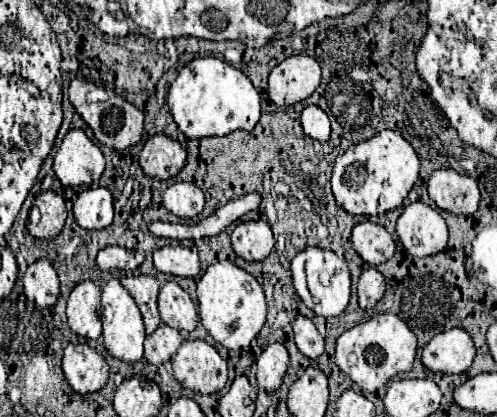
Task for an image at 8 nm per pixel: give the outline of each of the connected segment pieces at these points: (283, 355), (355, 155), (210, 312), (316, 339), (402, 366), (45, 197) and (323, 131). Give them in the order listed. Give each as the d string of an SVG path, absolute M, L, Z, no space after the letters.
M274 342L264 348L264 352L258 358L258 388L266 392L276 392L282 386L282 378L286 374L290 360L288 360L288 350L282 342Z
M382 130L376 136L350 146L334 162L332 192L336 202L350 214L376 216L402 206L410 188L418 180L420 160L410 142L394 130Z
M230 260L214 262L198 280L198 314L208 334L228 350L246 348L266 322L266 300L262 286L252 274Z
M298 316L292 322L292 328L294 328L294 342L304 356L314 360L320 354L324 354L324 338L320 336L312 320L308 320L306 316Z
M384 312L378 314L354 328L342 332L336 342L336 364L338 368L352 378L364 392L376 392L390 378L402 372L410 372L416 356L416 334L408 328L404 320L396 314Z
M52 190L48 192L42 192L36 202L34 202L38 208L40 208L40 214L42 214L42 220L40 224L32 224L28 226L30 234L34 238L54 238L60 234L60 230L64 228L64 220L66 220L66 204L64 204L64 198Z
M306 106L302 110L302 128L314 140L328 140L330 138L330 120L320 106Z

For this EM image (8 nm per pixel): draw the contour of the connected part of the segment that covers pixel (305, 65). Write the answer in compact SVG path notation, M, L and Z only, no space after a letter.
M296 54L272 68L268 96L278 106L292 106L306 100L320 84L320 66L306 54Z

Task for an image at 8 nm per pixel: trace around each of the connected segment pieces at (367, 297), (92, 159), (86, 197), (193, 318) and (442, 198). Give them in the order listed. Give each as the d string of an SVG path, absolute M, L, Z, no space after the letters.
M368 268L362 272L358 280L358 304L364 310L370 310L378 304L378 300L384 296L386 284L384 276L376 268Z
M70 130L54 156L54 172L66 188L98 182L104 164L100 148L84 134L84 130Z
M88 188L74 202L74 218L86 230L100 230L112 224L114 206L108 188Z
M166 282L158 294L158 310L164 324L180 332L192 332L198 324L198 314L192 298L176 282Z
M436 170L428 180L428 194L438 208L454 214L474 214L480 202L480 190L474 178L456 170Z

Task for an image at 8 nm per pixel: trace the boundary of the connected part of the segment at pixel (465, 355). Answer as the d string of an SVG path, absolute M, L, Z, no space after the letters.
M452 328L436 334L422 350L422 362L432 372L462 374L470 368L476 356L470 334L462 328Z

